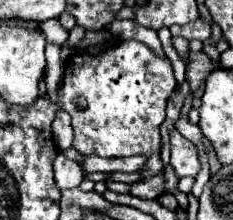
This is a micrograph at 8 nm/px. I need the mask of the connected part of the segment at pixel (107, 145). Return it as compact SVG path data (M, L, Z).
M120 40L116 46L110 46L104 52L98 54L88 54L88 52L74 52L68 60L66 60L66 72L64 72L64 80L62 80L62 88L60 88L60 106L72 116L72 128L74 128L74 148L80 154L96 154L96 156L104 156L104 158L120 158L120 156L136 156L142 154L146 156L146 166L142 172L144 178L140 180L148 180L156 174L162 172L162 158L160 158L160 124L166 118L166 104L170 94L176 90L176 78L174 78L174 70L172 70L172 62L168 60L168 56L158 56L152 48L148 48L146 44L138 42L138 40Z

